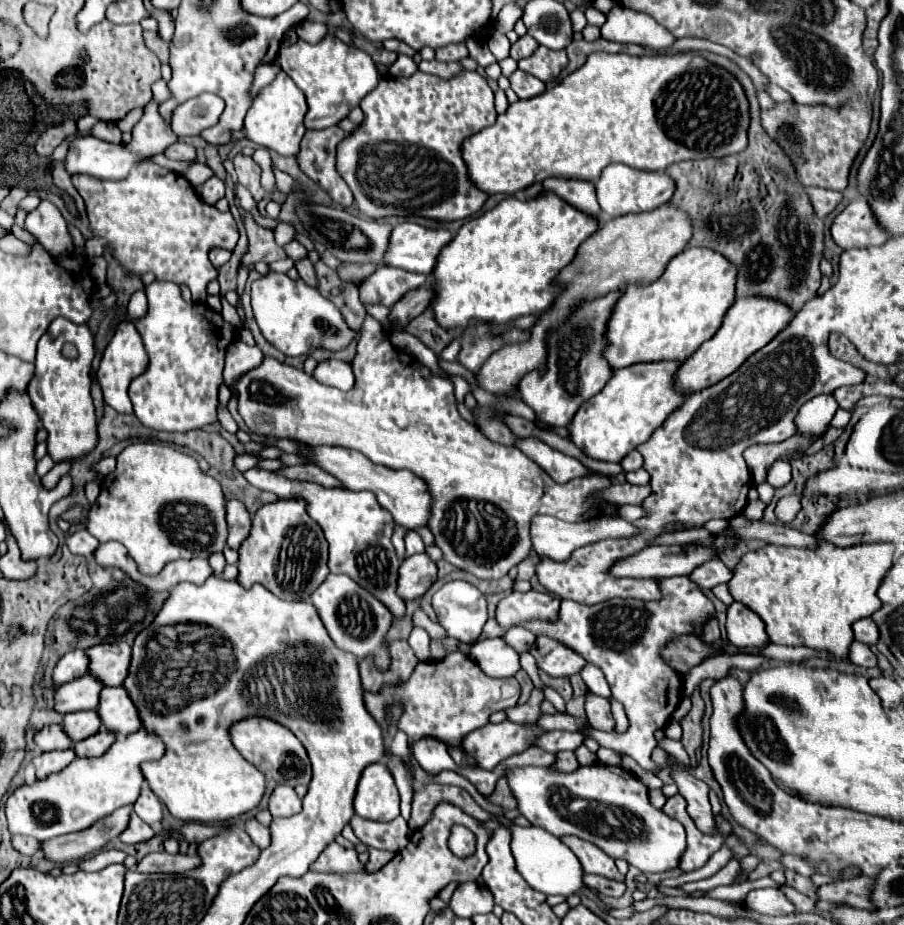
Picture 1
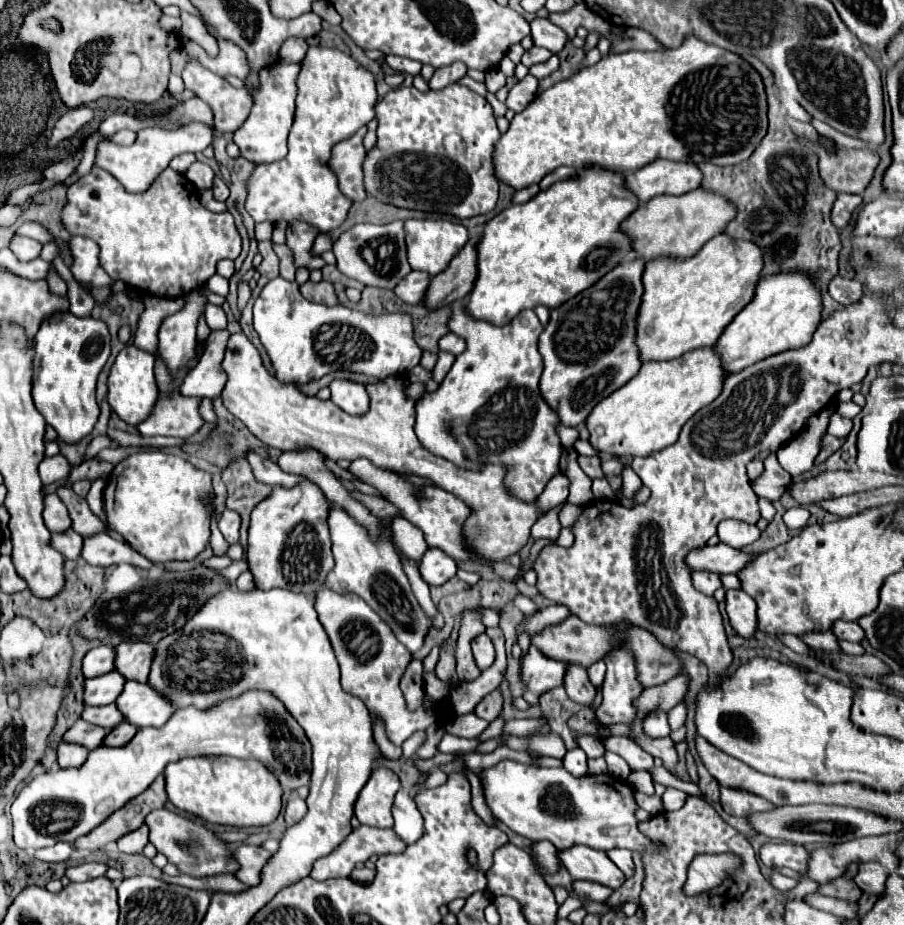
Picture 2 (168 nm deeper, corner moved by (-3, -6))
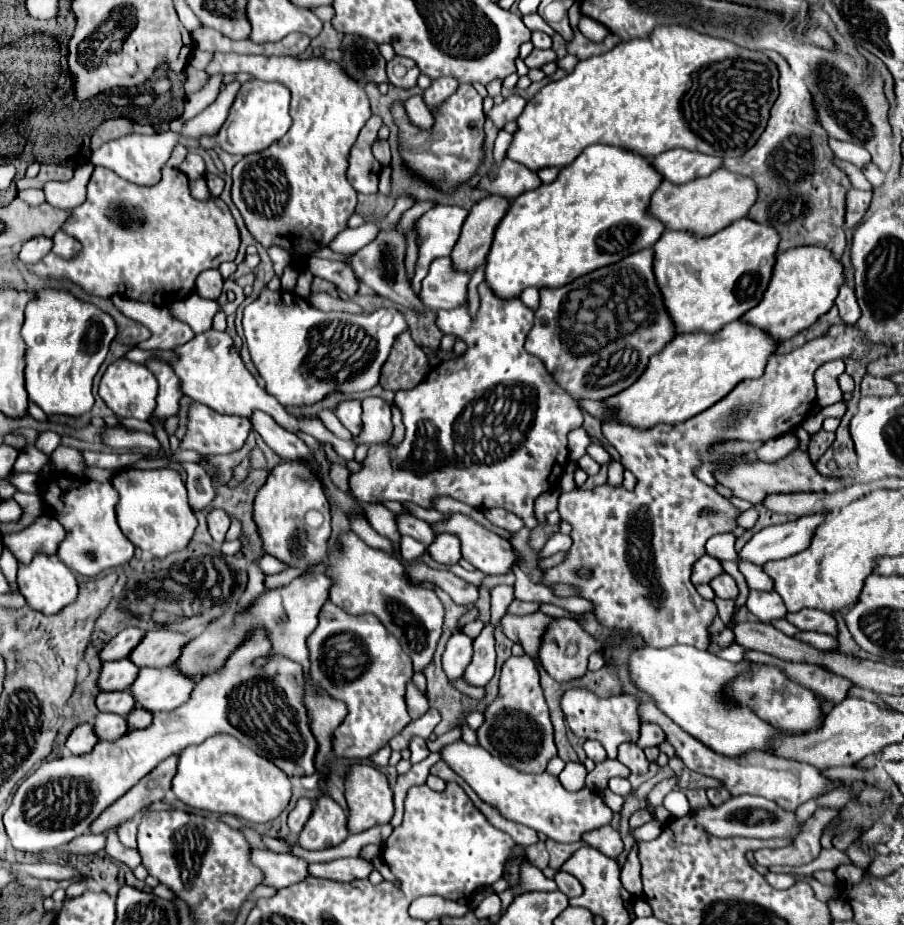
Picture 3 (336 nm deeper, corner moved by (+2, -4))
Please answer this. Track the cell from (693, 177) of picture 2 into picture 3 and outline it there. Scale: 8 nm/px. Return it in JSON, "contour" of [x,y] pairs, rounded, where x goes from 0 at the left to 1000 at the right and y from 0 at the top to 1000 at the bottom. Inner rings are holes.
{"contour":[[[760,161],[736,163],[720,172],[720,178],[727,183],[727,187],[747,200],[767,196],[771,191],[780,191],[791,183],[795,183],[798,176],[800,176],[798,170],[778,168]]]}

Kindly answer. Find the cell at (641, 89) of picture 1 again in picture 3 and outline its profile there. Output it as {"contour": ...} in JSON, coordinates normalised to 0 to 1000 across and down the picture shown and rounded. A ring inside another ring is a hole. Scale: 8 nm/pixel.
{"contour":[[[733,27],[716,42],[689,44],[667,59],[640,66],[625,85],[596,96],[570,131],[572,142],[559,170],[592,187],[612,178],[625,181],[647,159],[658,155],[687,159],[709,170],[725,170],[749,159],[793,170],[820,170],[848,137],[851,120],[862,98],[860,81],[860,72],[842,55],[829,55],[767,31]]]}

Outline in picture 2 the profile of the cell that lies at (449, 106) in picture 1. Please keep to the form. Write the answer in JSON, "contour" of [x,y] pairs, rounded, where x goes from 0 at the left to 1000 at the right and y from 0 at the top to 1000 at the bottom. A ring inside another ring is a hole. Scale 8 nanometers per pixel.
{"contour":[[[498,92],[487,98],[465,101],[460,94],[438,94],[416,111],[418,129],[418,155],[405,168],[403,176],[403,202],[405,209],[423,219],[434,219],[449,226],[467,226],[496,230],[507,237],[533,232],[546,226],[551,215],[551,196],[546,189],[546,159],[553,150],[549,129],[544,124],[542,111],[513,92]],[[496,144],[507,144],[515,152],[515,165],[498,172],[491,161],[491,148]]]}

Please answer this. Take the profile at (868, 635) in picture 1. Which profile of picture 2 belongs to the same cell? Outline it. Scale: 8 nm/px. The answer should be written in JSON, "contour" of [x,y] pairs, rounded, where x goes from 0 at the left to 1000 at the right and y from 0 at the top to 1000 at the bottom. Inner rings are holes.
{"contour":[[[923,671],[918,682],[927,689],[927,691],[936,691],[936,693],[954,693],[956,691],[956,682],[947,671]]]}

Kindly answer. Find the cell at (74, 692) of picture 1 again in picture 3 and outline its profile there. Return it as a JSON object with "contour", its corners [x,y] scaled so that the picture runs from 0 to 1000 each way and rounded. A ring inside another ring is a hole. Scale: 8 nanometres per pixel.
{"contour":[[[143,712],[114,717],[110,725],[110,745],[112,747],[138,747],[152,732],[152,721]]]}

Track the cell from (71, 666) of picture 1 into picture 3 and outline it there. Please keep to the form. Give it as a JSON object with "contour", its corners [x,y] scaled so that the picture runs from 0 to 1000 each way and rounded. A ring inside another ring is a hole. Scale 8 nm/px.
{"contour":[[[138,680],[138,682],[134,682],[129,689],[125,689],[125,691],[112,702],[110,712],[112,712],[114,717],[138,712],[138,710],[145,706],[145,702],[156,693],[158,686],[160,686],[160,682],[156,682],[156,680]]]}

